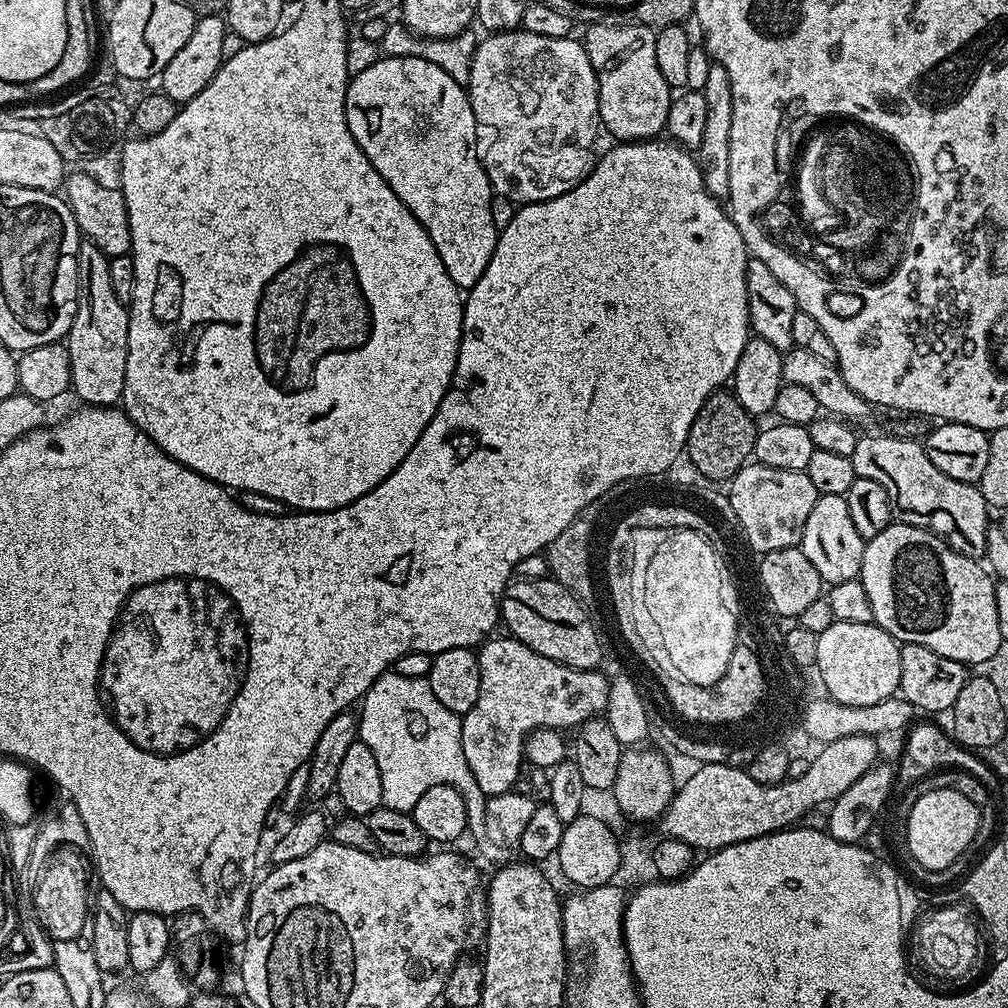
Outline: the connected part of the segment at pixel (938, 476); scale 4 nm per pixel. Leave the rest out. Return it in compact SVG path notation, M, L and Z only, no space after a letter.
M860 436L852 455L857 476L879 482L890 498L893 517L899 523L925 528L941 536L955 552L963 556L984 556L984 542L990 527L990 505L984 501L976 484L958 482L950 474L942 474L926 454L923 443L916 438L885 436Z

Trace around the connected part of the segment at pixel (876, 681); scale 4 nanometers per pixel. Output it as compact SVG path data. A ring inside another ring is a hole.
M837 620L822 635L818 636L816 668L824 679L824 688L831 699L846 706L874 706L886 698L897 695L900 686L900 644L885 628L871 624L851 624Z

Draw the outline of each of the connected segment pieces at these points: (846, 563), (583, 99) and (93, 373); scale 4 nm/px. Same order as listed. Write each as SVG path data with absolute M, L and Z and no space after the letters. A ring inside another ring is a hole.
M820 495L814 502L814 510L810 510L810 518L806 518L806 530L799 547L803 548L806 558L810 558L814 570L818 570L821 581L831 586L859 577L865 543L858 534L854 521L850 519L850 506L846 506L844 497Z
M523 30L493 32L485 35L477 43L474 50L472 69L470 70L466 91L476 119L476 142L474 145L476 154L486 170L488 180L492 183L493 193L498 196L504 196L507 200L513 201L520 206L535 204L537 200L549 200L555 196L566 194L571 188L581 184L592 173L598 159L598 152L595 152L596 135L601 135L602 132L600 111L598 110L598 82L594 74L594 66L590 66L590 58L586 54L583 43L579 39L572 39L568 36L550 38L549 36Z
M81 243L76 256L80 275L80 302L76 306L72 329L66 337L70 354L71 391L88 406L116 406L121 403L126 382L128 357L128 308L118 302L110 282L109 257L98 246Z

